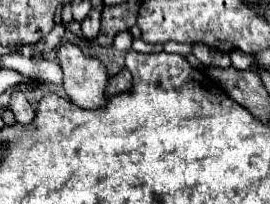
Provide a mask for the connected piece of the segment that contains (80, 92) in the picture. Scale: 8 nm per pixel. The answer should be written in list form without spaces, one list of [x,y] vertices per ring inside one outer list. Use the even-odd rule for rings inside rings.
[[[61,44],[57,48],[57,62],[63,70],[63,88],[71,102],[81,108],[105,106],[107,72],[105,66],[87,56],[77,44]]]

